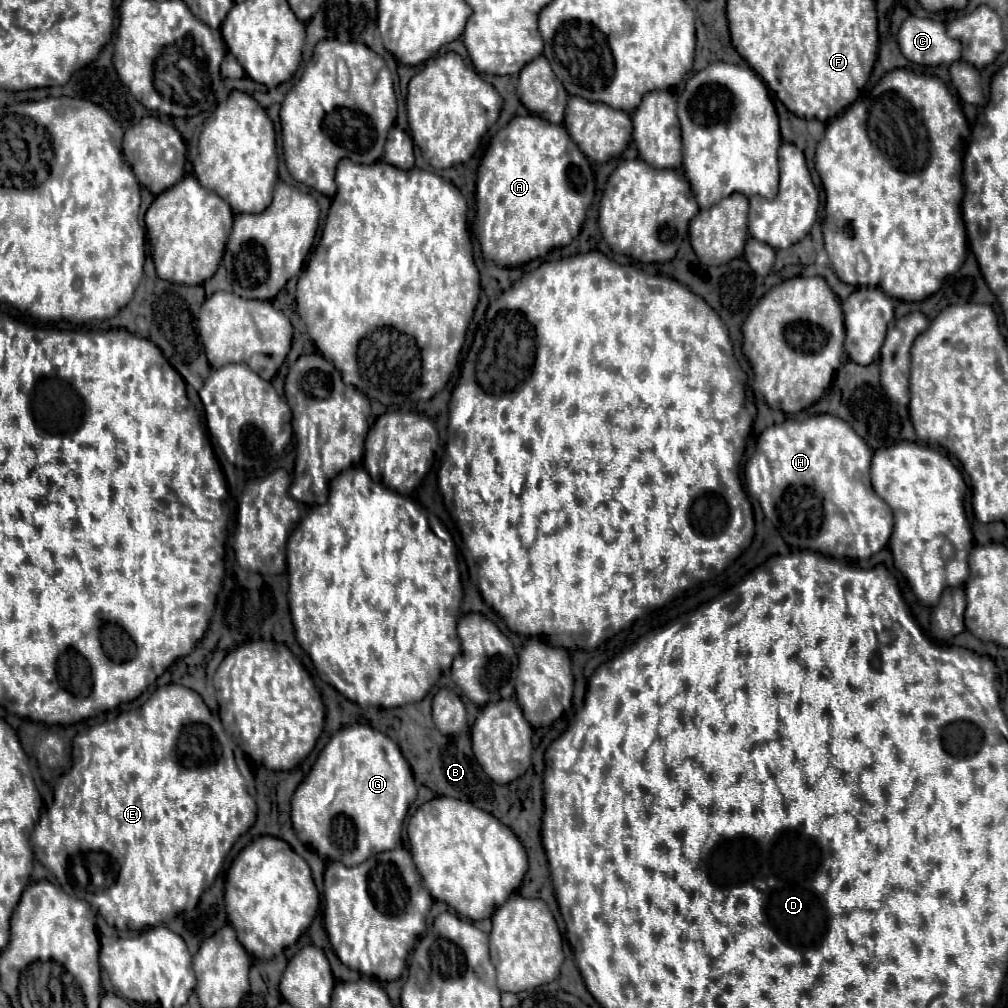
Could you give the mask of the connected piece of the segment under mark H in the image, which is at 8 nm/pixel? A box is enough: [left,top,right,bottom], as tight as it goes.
[745,414,893,558]

